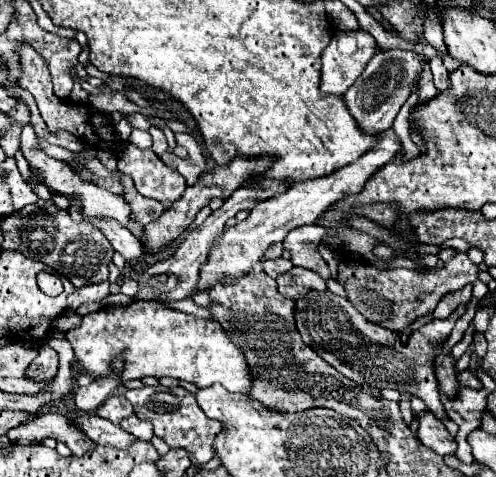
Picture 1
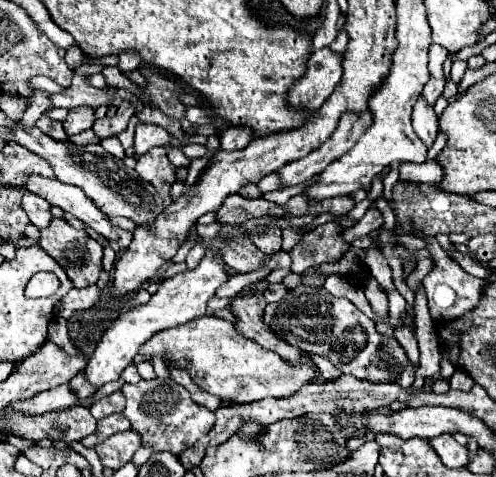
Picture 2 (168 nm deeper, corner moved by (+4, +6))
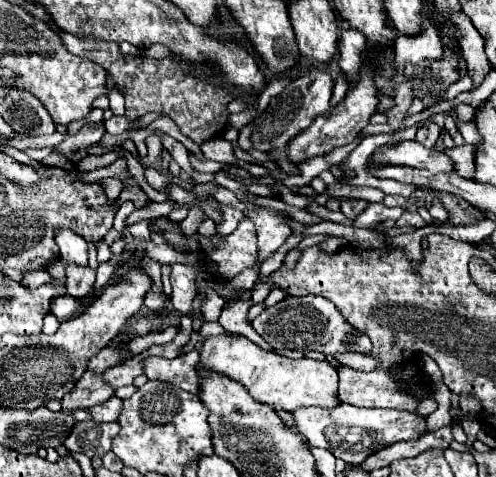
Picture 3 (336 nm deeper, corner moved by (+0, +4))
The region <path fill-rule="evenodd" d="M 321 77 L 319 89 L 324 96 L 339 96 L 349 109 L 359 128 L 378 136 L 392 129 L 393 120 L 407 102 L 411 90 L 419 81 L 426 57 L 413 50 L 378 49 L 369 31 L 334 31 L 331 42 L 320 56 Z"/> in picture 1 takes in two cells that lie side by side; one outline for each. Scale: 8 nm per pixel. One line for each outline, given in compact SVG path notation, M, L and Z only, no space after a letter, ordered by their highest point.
M358 29L355 31L334 31L331 42L321 52L321 77L319 89L324 96L343 97L344 92L351 88L355 79L363 73L363 69L378 52L378 46L369 31Z
M378 49L351 88L344 92L343 100L359 128L365 133L378 136L392 129L393 120L401 106L407 102L411 90L419 81L426 57L413 50Z

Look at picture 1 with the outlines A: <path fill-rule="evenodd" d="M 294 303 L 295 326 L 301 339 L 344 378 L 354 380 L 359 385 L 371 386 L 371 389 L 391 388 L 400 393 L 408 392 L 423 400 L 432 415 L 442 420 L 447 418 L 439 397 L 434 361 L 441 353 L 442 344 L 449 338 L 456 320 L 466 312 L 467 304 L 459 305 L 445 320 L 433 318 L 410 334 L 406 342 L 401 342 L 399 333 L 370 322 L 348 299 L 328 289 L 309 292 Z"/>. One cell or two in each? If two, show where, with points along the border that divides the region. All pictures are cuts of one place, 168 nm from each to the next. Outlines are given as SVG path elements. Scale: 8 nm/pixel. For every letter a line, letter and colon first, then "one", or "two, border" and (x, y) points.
A: one

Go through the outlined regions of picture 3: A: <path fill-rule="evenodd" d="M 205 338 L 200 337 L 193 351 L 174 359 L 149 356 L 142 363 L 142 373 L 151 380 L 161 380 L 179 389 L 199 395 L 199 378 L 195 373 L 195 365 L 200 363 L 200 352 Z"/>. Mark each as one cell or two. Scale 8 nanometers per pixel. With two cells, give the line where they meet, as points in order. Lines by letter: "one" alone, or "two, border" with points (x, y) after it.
A: one

